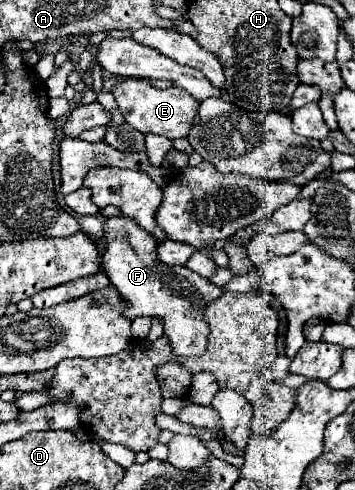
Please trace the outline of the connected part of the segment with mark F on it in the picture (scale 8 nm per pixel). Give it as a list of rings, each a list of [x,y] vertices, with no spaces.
[[[113,216],[105,220],[105,240],[107,250],[103,252],[103,266],[111,284],[127,300],[125,316],[149,316],[159,318],[163,324],[163,334],[171,342],[175,356],[201,356],[207,350],[209,324],[205,322],[205,306],[223,290],[211,284],[207,278],[177,266],[167,266],[157,260],[157,240],[143,232],[133,220],[125,216]]]

